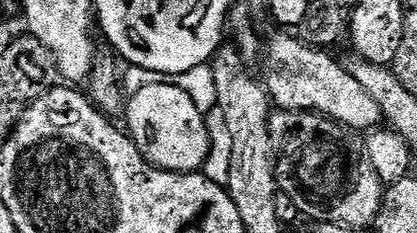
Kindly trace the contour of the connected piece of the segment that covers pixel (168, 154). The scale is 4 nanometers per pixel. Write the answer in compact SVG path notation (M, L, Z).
M171 82L145 85L130 93L125 122L126 131L152 168L163 168L167 172L197 172L204 167L210 152L204 114L197 110L189 94Z

